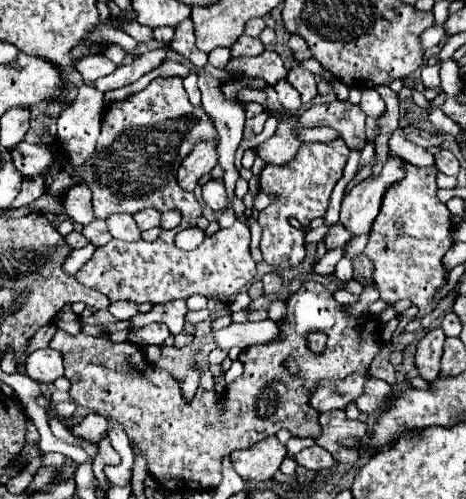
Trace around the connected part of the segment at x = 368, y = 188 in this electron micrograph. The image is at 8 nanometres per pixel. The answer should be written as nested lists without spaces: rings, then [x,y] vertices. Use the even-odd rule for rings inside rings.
[[[391,155],[377,179],[363,179],[351,189],[349,195],[343,197],[339,223],[345,225],[345,229],[349,229],[353,237],[369,235],[371,225],[379,213],[385,189],[399,179],[403,179],[401,159],[397,155]]]

